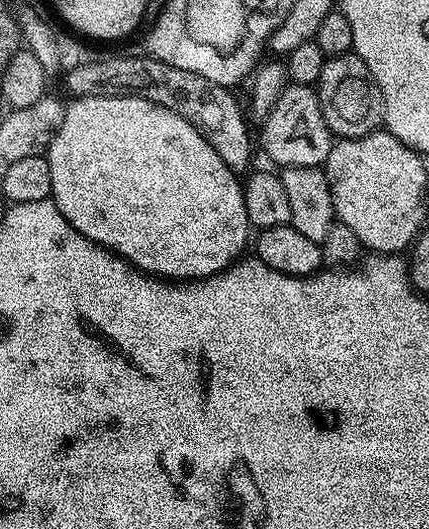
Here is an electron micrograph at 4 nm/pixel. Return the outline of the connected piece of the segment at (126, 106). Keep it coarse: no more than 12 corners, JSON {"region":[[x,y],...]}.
{"region":[[140,96],[66,105],[50,199],[171,282],[248,247],[240,179]]}

